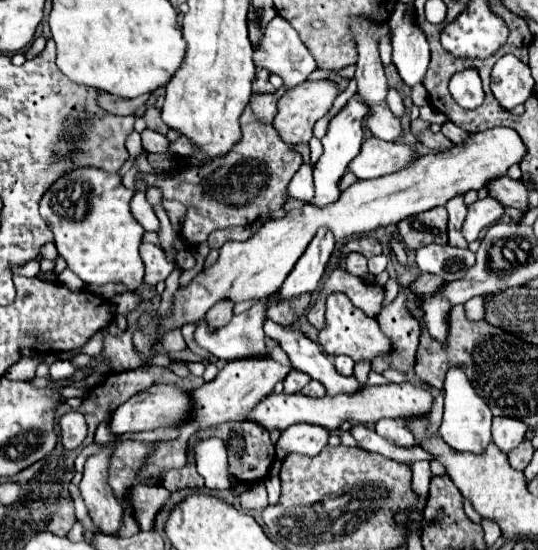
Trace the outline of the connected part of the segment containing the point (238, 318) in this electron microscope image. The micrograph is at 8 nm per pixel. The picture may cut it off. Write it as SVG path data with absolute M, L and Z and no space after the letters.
M255 303L241 315L235 315L229 325L215 333L209 333L207 325L201 321L197 323L195 339L203 349L225 361L243 357L263 357L267 353L263 333L263 323L267 321L265 311L265 303Z

